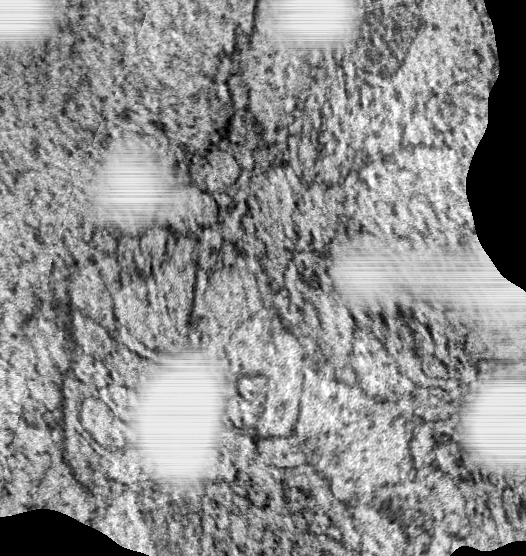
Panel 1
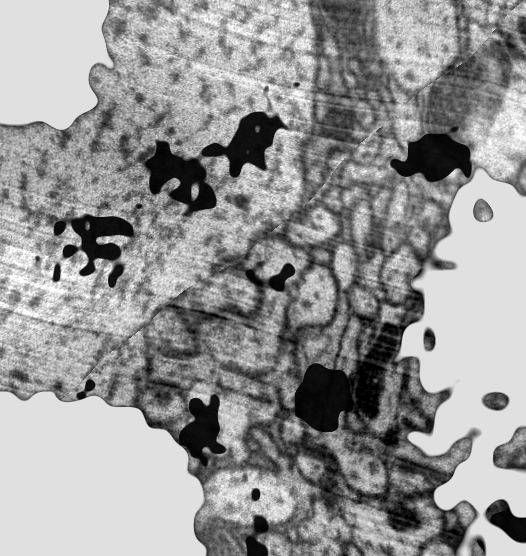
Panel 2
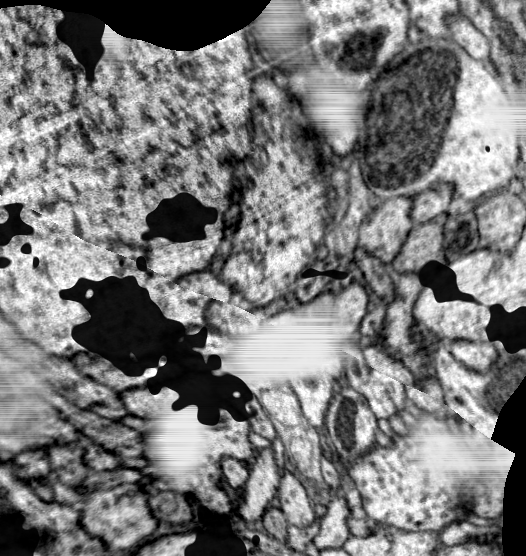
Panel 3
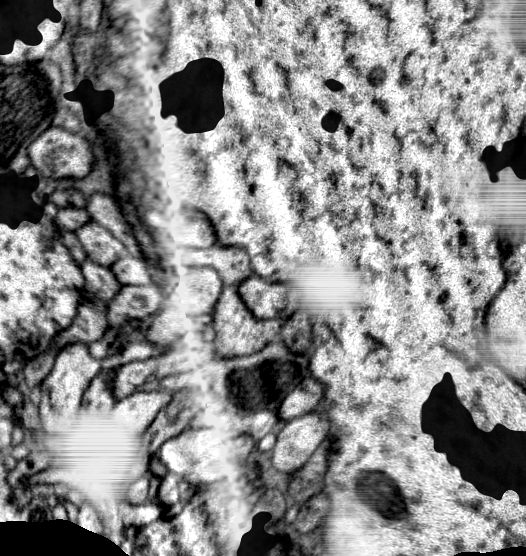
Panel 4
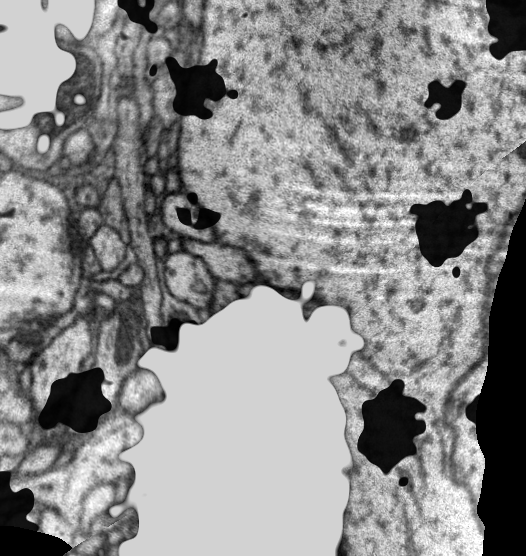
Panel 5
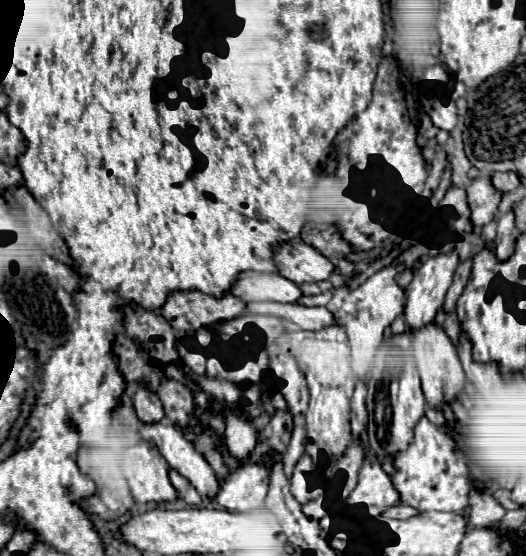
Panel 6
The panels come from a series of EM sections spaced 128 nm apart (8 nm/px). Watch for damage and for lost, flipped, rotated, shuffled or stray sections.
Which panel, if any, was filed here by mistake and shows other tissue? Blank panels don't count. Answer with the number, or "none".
none

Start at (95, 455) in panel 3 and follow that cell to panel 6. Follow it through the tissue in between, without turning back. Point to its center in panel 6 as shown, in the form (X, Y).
(148, 408)

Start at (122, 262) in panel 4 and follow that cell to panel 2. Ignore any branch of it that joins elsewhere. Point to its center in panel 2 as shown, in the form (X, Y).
(364, 303)

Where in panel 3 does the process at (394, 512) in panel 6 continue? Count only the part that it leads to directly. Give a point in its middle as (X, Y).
(356, 528)

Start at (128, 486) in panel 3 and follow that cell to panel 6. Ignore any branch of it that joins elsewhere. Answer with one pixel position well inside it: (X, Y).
(146, 470)

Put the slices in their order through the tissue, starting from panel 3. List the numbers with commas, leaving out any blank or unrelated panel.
3, 6, 1, 2, 5, 4

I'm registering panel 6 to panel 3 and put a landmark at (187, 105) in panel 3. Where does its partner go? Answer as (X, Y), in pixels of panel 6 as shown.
(303, 61)

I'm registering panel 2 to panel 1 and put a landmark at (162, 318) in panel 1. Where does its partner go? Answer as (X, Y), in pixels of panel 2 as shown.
(247, 347)

